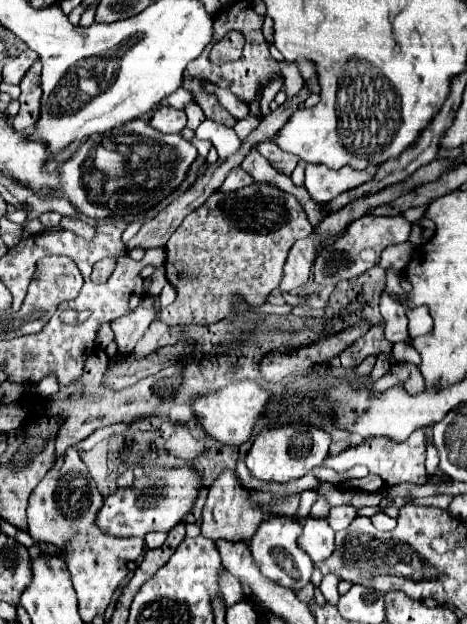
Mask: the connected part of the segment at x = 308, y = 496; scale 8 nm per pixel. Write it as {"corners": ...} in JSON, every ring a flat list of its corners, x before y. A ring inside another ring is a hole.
{"corners":[[303,490,301,492,301,506,299,506,299,510,297,510,295,516,299,516,299,518,307,516,309,514,309,508,315,504,317,498,319,498,319,494,315,490]]}

